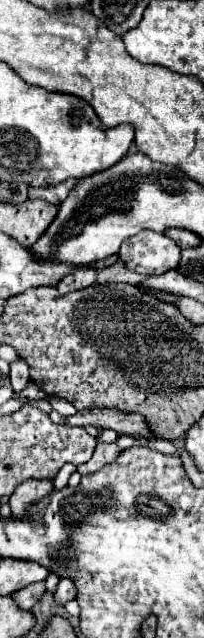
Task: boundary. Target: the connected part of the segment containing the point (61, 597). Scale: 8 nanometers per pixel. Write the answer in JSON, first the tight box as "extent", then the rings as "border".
{"extent":[55,578,77,604],"border":[[[61,578],[59,586],[57,586],[57,592],[55,592],[55,602],[57,604],[65,604],[69,600],[73,600],[77,596],[77,590],[75,590],[75,584],[67,578]]]}

